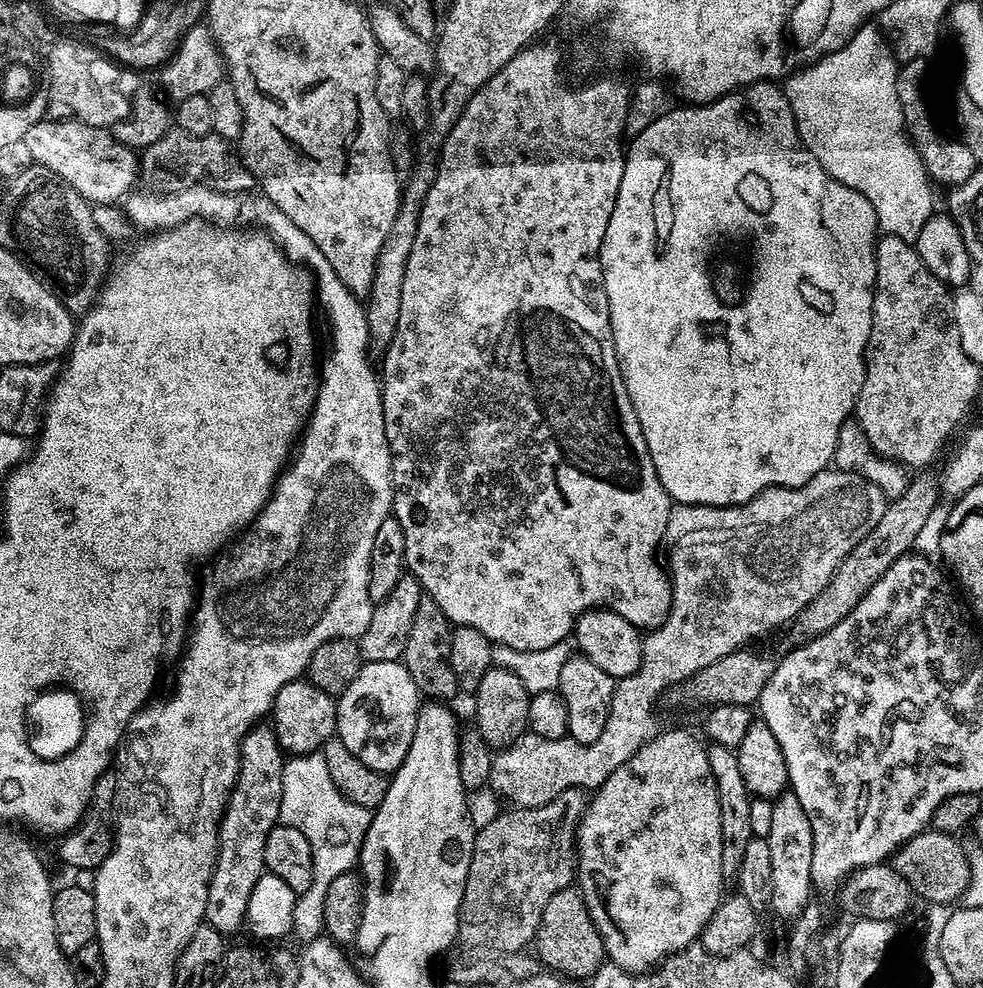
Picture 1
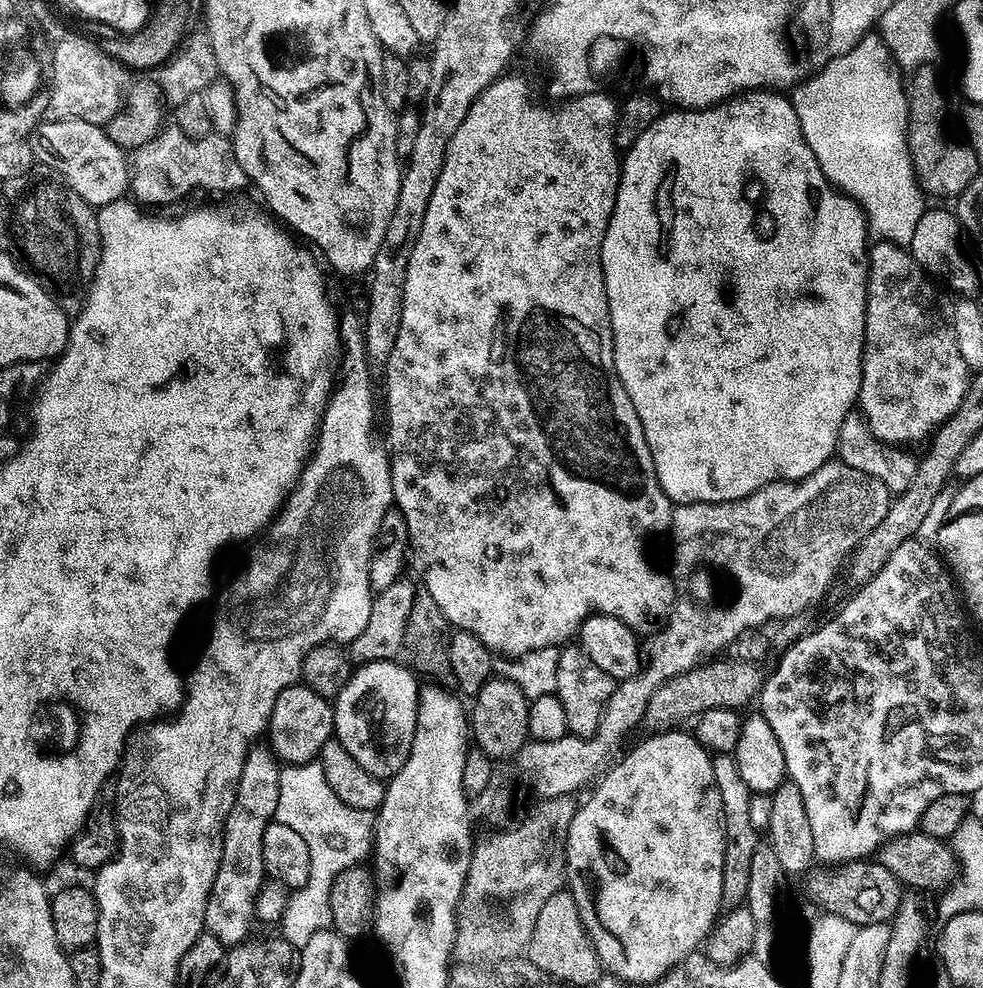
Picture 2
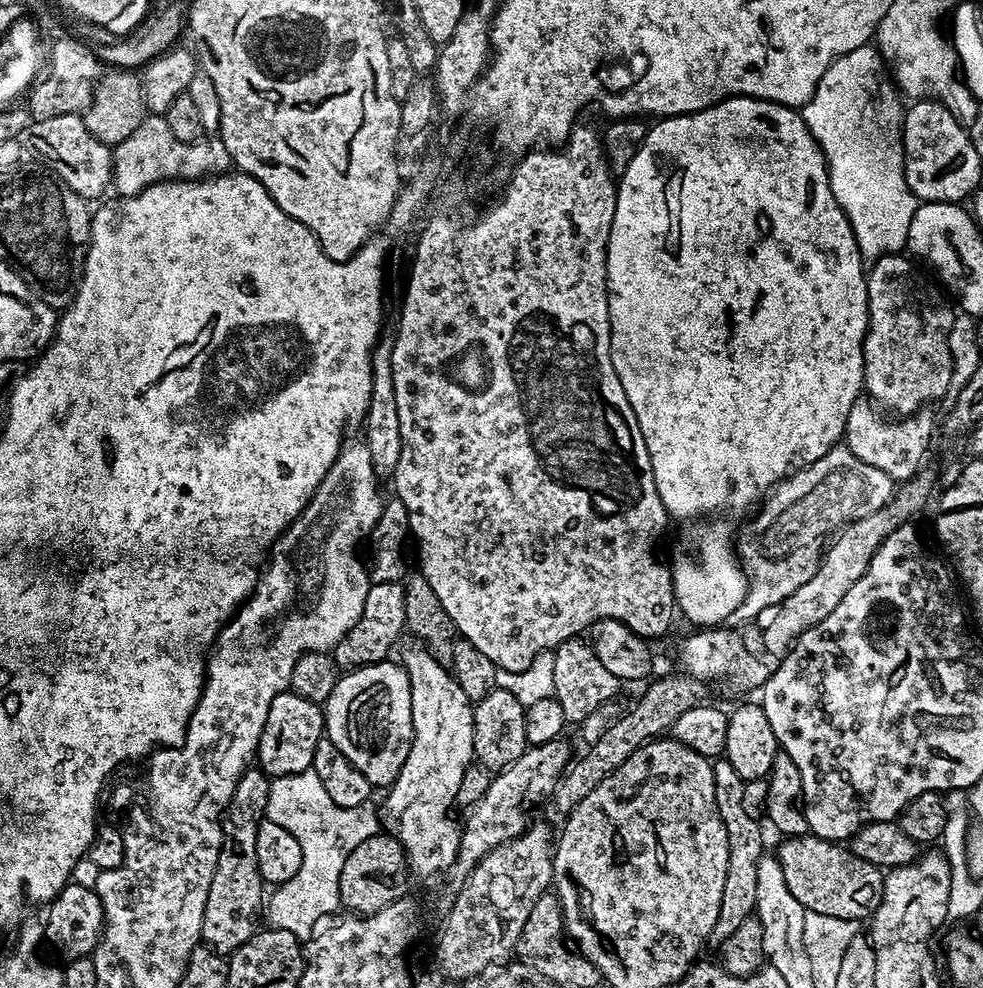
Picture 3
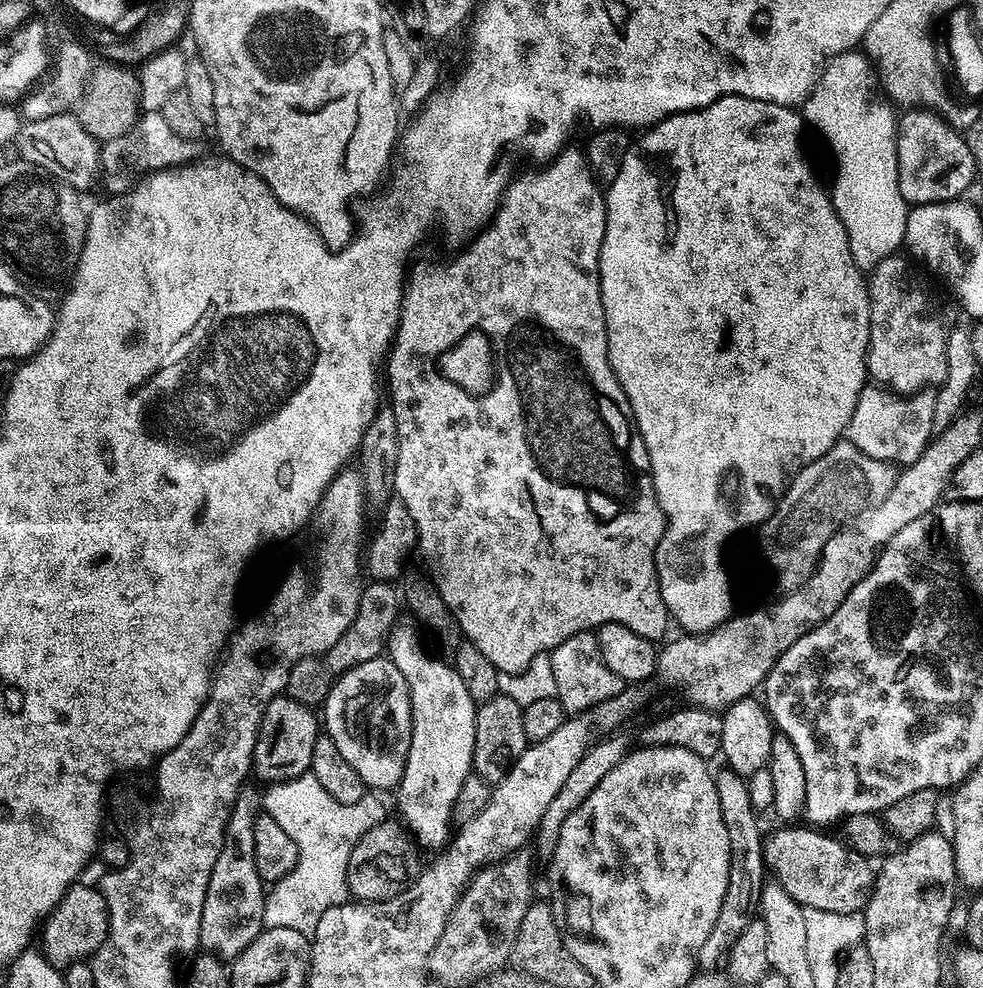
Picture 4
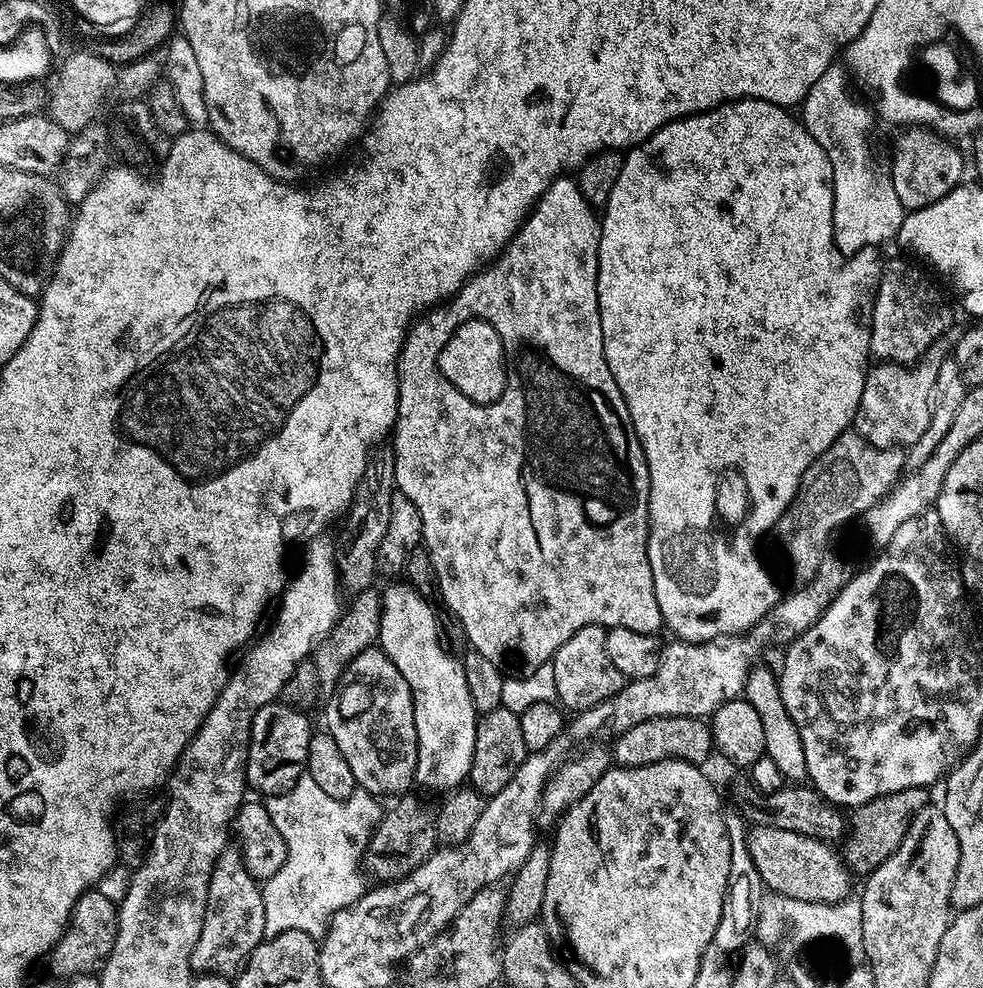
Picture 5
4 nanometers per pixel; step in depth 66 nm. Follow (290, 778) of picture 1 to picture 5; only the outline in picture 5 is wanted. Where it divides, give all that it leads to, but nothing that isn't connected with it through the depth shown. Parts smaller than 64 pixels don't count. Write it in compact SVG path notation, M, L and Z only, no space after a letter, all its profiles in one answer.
M307 774L301 776L300 781L290 791L267 797L270 822L278 826L278 834L282 834L288 853L286 862L282 862L282 870L278 870L274 878L265 880L262 884L266 910L265 937L277 936L286 930L302 930L313 938L323 937L329 918L338 910L355 904L364 895L366 885L360 878L359 870L364 857L364 847L372 837L374 827L374 816L372 820L371 814L364 812L364 799L365 793L360 790L350 794L350 798L345 800L330 798L330 794L324 793L314 783L314 778Z

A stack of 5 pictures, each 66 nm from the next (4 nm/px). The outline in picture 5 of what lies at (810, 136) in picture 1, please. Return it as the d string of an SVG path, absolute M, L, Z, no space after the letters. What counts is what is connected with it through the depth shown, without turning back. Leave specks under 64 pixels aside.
M834 62L810 86L804 95L802 123L806 131L828 152L832 163L834 194L834 243L844 256L857 256L867 248L879 249L880 244L895 241L906 209L898 202L891 171L876 161L872 153L872 120L874 112L848 93L850 76L845 65Z

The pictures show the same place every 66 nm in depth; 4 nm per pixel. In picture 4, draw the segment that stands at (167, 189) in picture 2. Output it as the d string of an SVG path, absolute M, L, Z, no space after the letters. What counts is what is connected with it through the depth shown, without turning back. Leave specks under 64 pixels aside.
M144 112L132 125L132 129L113 140L103 141L100 150L100 165L104 184L112 194L129 191L134 178L143 177L145 174L161 172L163 168L179 168L181 164L192 157L193 141L178 138L174 130L166 123L166 118L158 112Z

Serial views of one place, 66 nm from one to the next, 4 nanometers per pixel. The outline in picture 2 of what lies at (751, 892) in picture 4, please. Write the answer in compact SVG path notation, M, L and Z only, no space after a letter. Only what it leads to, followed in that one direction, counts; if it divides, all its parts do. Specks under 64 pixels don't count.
M716 754L712 756L714 782L718 786L718 794L722 802L724 818L724 861L722 862L722 898L721 905L731 910L745 903L750 881L750 862L753 861L758 843L758 829L750 822L750 802L753 793L742 782L742 774L738 774L736 757L732 754Z

